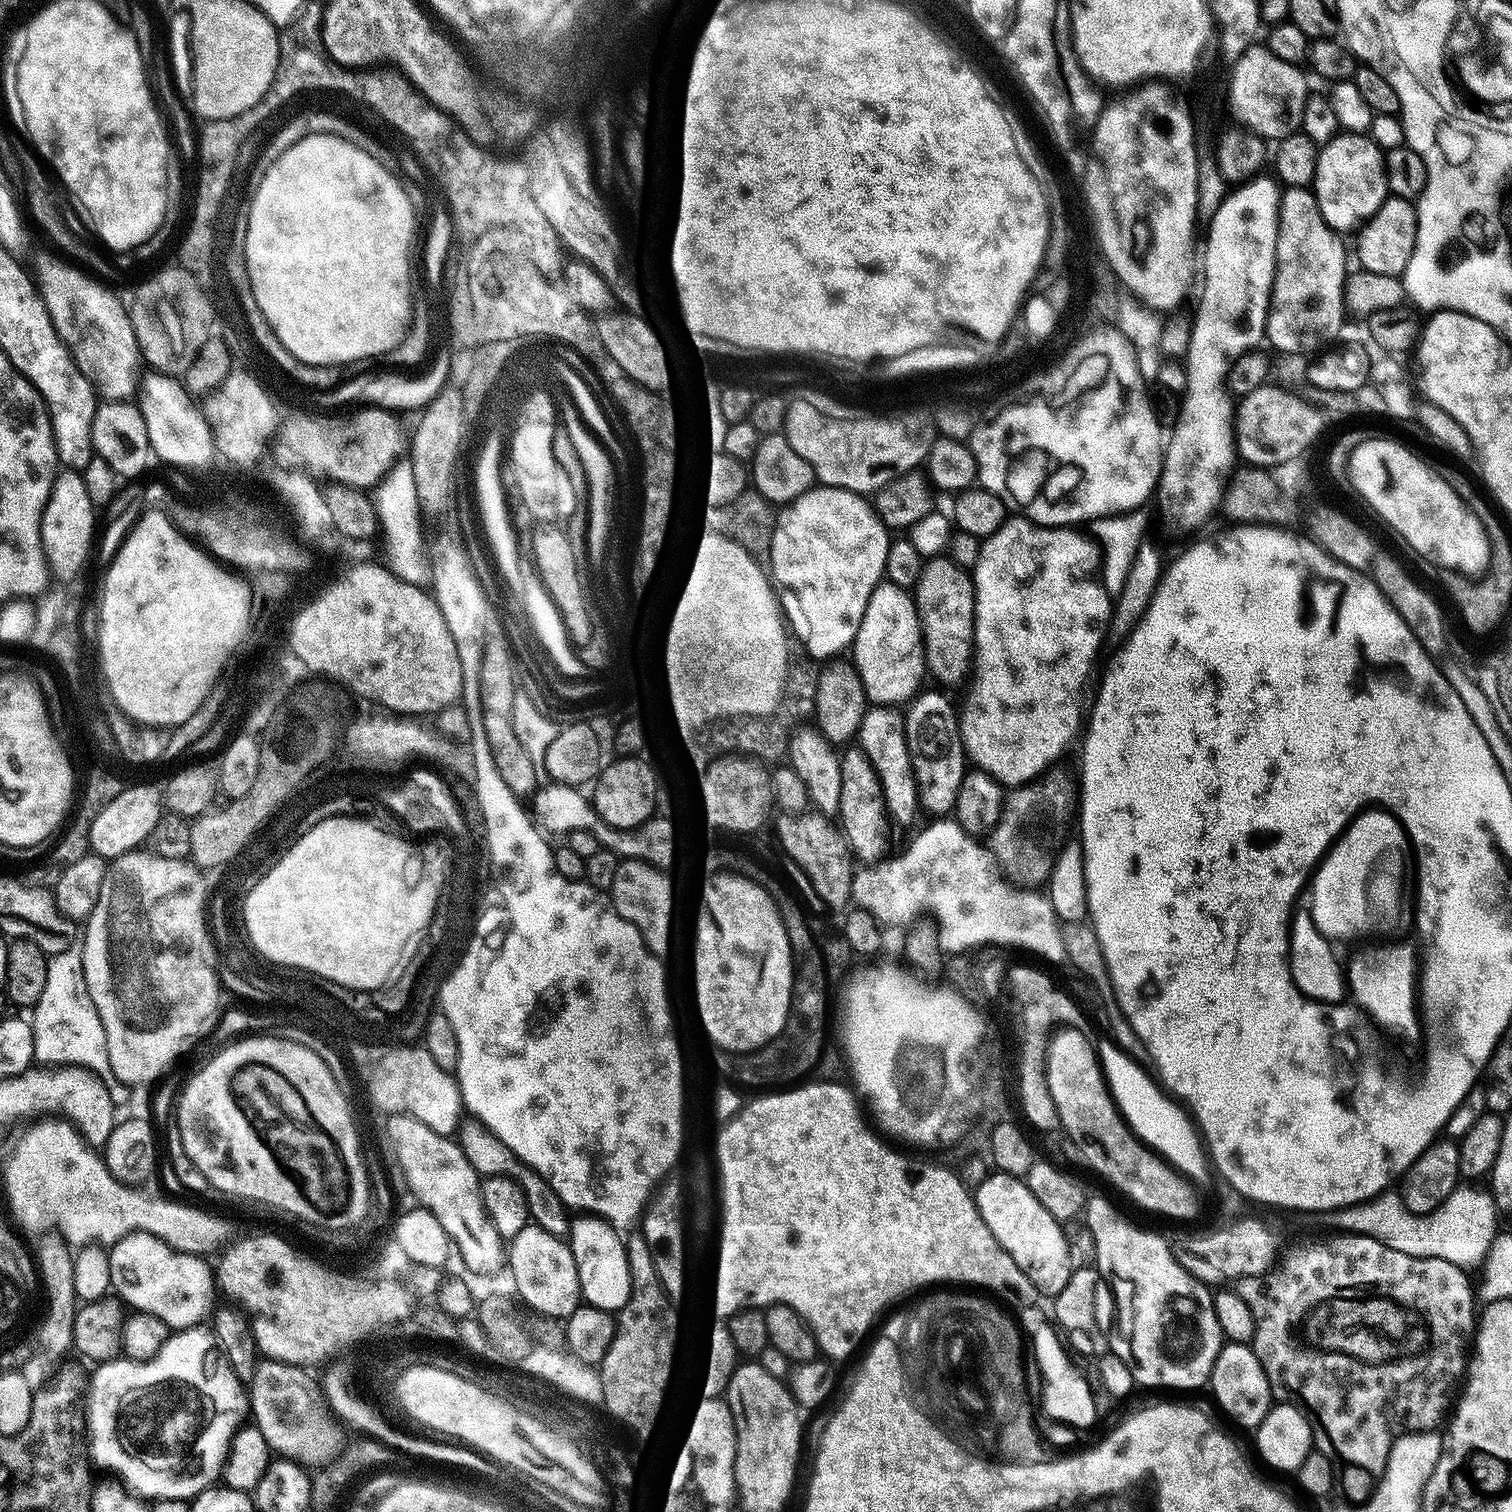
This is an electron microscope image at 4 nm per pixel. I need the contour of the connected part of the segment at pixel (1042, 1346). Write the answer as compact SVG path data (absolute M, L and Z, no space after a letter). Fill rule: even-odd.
M1023 1305L1019 1310L1018 1323L1021 1331L1028 1337L1030 1336L1034 1346L1034 1356L1036 1364L1042 1374L1044 1380L1044 1394L1042 1402L1045 1412L1054 1420L1084 1428L1090 1425L1096 1418L1096 1402L1092 1394L1091 1388L1083 1379L1083 1373L1079 1370L1072 1372L1068 1368L1068 1364L1073 1359L1068 1355L1064 1360L1067 1349L1062 1346L1056 1332L1057 1329L1053 1323L1046 1318L1045 1312L1040 1308L1041 1305Z

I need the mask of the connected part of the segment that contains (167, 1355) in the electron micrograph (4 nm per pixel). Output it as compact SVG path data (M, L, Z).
M197 1326L176 1330L169 1335L167 1342L154 1354L154 1358L149 1360L129 1360L127 1358L115 1358L101 1363L98 1370L86 1384L86 1443L90 1449L90 1460L97 1469L105 1468L108 1472L120 1476L119 1483L123 1485L129 1493L140 1498L147 1498L149 1501L158 1500L187 1500L191 1501L197 1494L203 1492L205 1488L215 1485L221 1475L224 1461L228 1455L228 1446L236 1434L237 1428L241 1427L242 1420L236 1413L236 1408L245 1407L246 1392L242 1389L241 1381L237 1380L232 1367L222 1359L221 1353L214 1350L214 1337L207 1327Z

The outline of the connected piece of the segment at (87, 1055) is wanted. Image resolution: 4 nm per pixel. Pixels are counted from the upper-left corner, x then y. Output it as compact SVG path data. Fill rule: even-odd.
M73 946L51 957L46 970L46 990L36 1007L31 1009L30 1023L36 1046L36 1060L44 1066L88 1068L110 1090L110 1098L117 1106L132 1100L133 1089L114 1074L106 1042L106 1030L98 1010L90 998L84 977L84 949Z

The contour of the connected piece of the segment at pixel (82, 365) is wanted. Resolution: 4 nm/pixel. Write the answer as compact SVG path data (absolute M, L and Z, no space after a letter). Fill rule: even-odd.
M64 264L45 266L40 280L38 276L38 287L44 298L44 305L56 328L56 333L60 336L60 341L66 345L78 370L92 383L93 389L104 400L128 400L132 398L132 395L133 397L137 395L138 378L136 382L136 375L139 374L140 368L142 369L142 357L138 338L134 334L132 314L126 309L119 295L115 291L112 293L104 285L107 283L93 278L87 271L79 267L76 268L67 268Z

